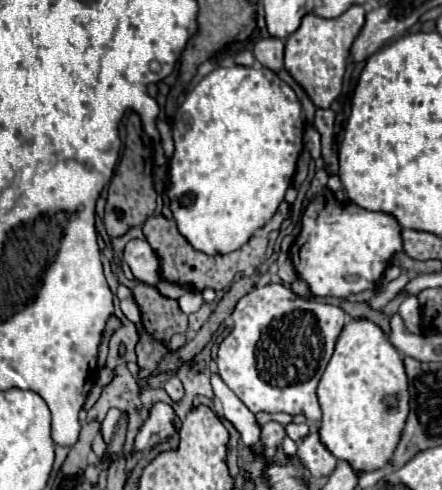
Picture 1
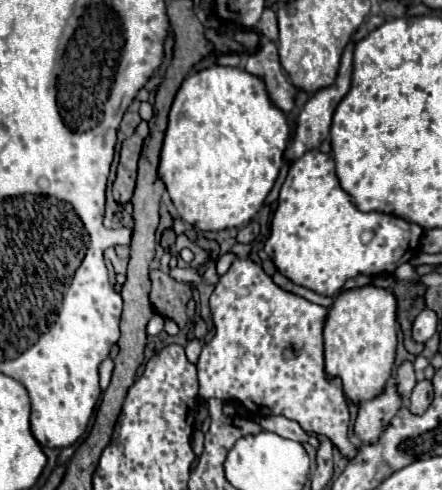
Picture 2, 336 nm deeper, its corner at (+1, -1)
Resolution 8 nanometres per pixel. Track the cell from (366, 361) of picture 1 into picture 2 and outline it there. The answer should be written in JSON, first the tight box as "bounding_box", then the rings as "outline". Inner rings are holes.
{"bounding_box":[323,286,397,406],"outline":[[[363,286],[347,292],[339,292],[335,304],[329,308],[327,322],[323,328],[325,338],[325,372],[329,378],[339,378],[343,384],[343,394],[347,404],[359,406],[375,398],[375,394],[383,394],[383,386],[391,378],[395,364],[395,348],[397,348],[397,302],[391,290]]]}

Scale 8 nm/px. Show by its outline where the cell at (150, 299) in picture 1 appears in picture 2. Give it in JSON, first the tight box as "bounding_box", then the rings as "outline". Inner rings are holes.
{"bounding_box":[151,270,193,328],"outline":[[[151,270],[151,306],[153,310],[163,316],[173,320],[179,328],[185,328],[187,324],[187,314],[185,314],[185,304],[193,296],[193,290],[189,284],[179,284],[175,282],[169,274],[161,270]]]}

